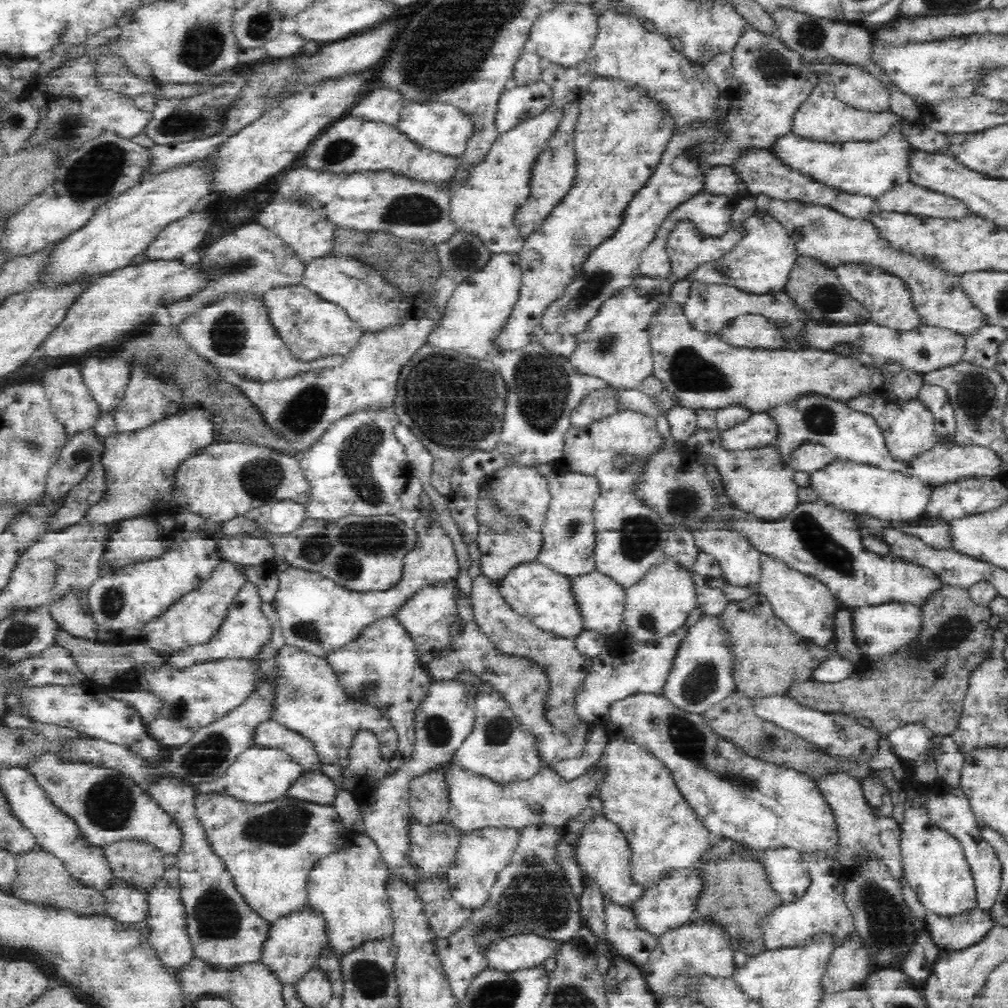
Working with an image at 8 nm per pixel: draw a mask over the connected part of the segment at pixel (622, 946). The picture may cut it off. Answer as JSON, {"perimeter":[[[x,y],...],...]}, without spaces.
{"perimeter":[[[610,905],[605,908],[608,938],[616,956],[641,967],[654,948],[656,939],[640,932],[626,906]]]}

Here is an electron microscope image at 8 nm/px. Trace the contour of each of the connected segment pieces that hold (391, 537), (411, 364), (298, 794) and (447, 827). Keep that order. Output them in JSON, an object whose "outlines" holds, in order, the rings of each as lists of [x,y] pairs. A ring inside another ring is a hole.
{"outlines":[[[[350,515],[338,520],[305,516],[297,531],[269,541],[275,547],[277,559],[327,577],[353,592],[384,592],[393,588],[402,574],[403,557],[415,544],[414,529],[396,515]]],[[[428,340],[400,368],[391,410],[394,411],[399,423],[408,427],[411,434],[414,434],[432,455],[430,464],[432,484],[440,494],[449,493],[451,476],[458,472],[461,462],[467,456],[473,455],[476,451],[489,452],[500,440],[505,419],[504,412],[509,399],[509,386],[506,378],[502,377],[502,368],[498,368],[493,359],[484,360],[476,356],[450,352],[450,349],[439,348]]],[[[319,769],[305,770],[293,784],[290,784],[284,796],[288,800],[331,804],[335,798],[335,789],[330,777]]],[[[449,821],[438,824],[436,828],[418,828],[410,826],[410,840],[412,840],[412,857],[428,877],[446,878],[450,867],[455,864],[460,852],[460,844],[464,832],[460,831]]]]}

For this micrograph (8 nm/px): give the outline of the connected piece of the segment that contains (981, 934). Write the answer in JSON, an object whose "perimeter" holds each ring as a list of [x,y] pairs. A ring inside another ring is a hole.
{"perimeter":[[[976,907],[967,913],[954,920],[940,920],[926,911],[922,922],[941,952],[961,951],[978,944],[993,928],[987,910]]]}

